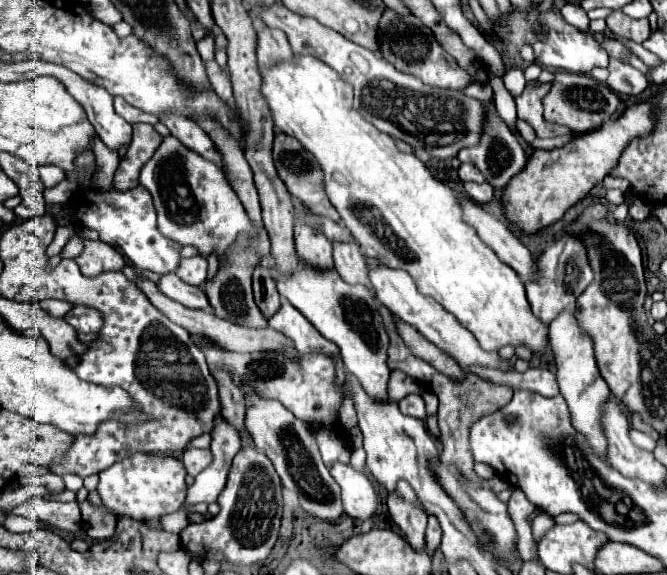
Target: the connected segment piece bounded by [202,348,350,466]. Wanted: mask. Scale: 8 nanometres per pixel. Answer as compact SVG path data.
M202 348L206 354L208 364L218 366L226 372L230 372L236 386L246 390L256 390L258 394L266 398L274 398L282 402L294 416L298 416L304 422L310 422L316 428L316 440L320 446L320 454L326 466L330 466L334 460L340 460L348 464L350 460L350 446L342 436L334 432L334 414L340 408L340 388L334 386L334 362L328 356L322 354L304 354L302 364L296 366L286 356L280 356L278 352L252 352L252 354L236 354L230 350L216 350L216 348Z

